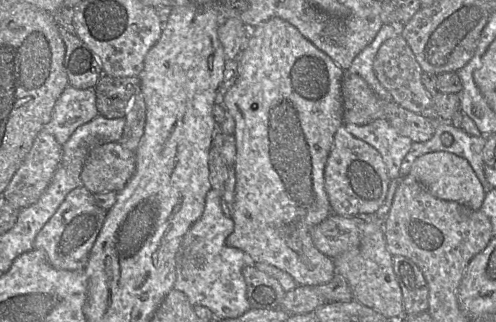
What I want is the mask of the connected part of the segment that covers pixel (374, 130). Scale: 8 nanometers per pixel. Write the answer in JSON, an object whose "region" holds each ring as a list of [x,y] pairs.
{"region":[[[376,119],[366,125],[343,124],[353,136],[378,150],[386,164],[390,180],[400,178],[401,163],[413,143],[409,137],[400,135],[385,119]]]}

